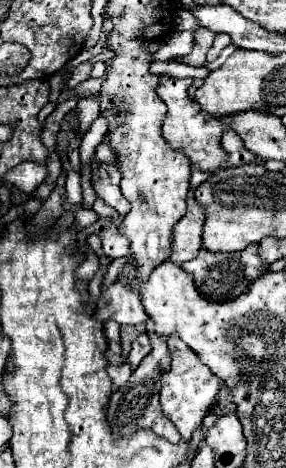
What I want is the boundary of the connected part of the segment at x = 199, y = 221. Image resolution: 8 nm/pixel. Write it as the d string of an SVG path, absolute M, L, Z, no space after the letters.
M192 190L188 192L188 212L178 220L172 232L170 260L174 264L184 264L196 258L202 246L202 224L204 224L204 208L196 204Z

